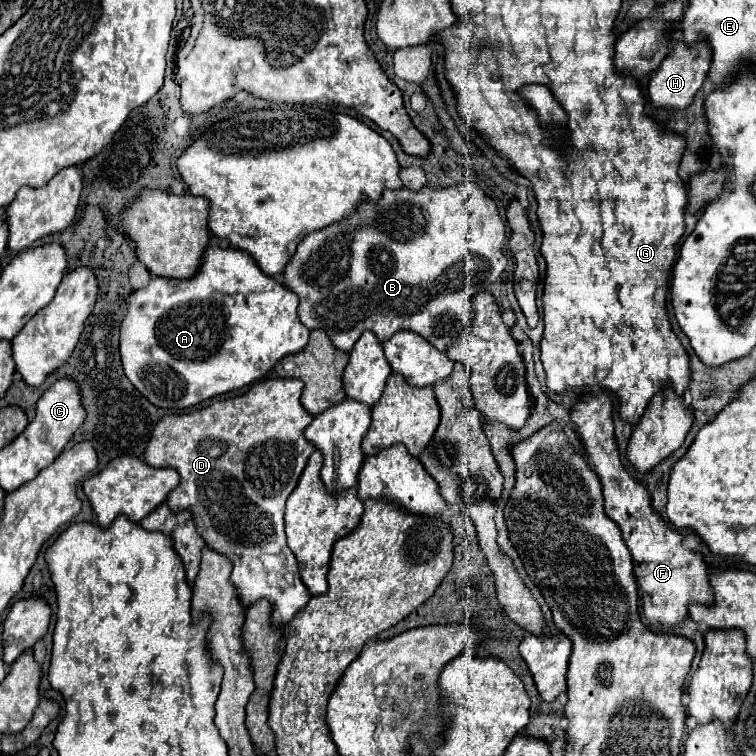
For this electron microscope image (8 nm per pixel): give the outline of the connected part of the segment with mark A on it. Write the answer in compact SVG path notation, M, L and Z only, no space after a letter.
M208 245L204 255L202 255L204 267L200 267L196 271L194 277L190 279L166 279L166 277L152 277L150 283L144 289L136 289L128 295L126 305L128 311L120 323L120 361L122 361L122 369L126 373L126 377L130 379L130 383L156 407L164 407L164 409L190 409L196 407L198 403L216 397L216 395L224 395L236 389L242 389L246 385L252 385L254 381L262 379L282 357L292 355L296 351L302 351L302 347L308 343L308 335L310 331L300 323L296 307L298 307L298 297L288 291L282 283L274 281L270 275L264 275L260 271L260 267L256 267L256 261L246 255L240 249L222 249L222 247L212 247Z

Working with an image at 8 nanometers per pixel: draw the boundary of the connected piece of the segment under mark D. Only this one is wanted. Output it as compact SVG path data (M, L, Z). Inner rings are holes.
M262 379L244 395L216 399L208 407L190 413L166 415L154 425L144 451L144 461L148 465L172 467L178 471L180 485L168 493L168 507L172 511L192 511L202 539L232 561L232 583L236 585L242 603L252 605L260 597L266 597L274 607L272 621L276 625L288 623L296 611L304 609L310 601L310 593L298 575L298 561L286 547L284 535L286 499L296 489L306 461L314 451L314 445L304 437L304 429L314 417L300 403L302 389L304 383L300 383L300 379Z

